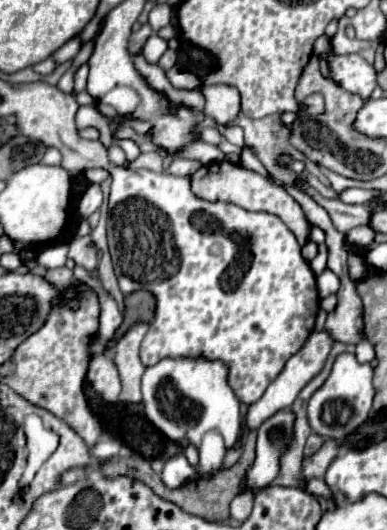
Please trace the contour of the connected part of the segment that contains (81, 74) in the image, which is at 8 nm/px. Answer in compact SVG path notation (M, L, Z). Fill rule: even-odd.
M84 63L84 65L80 65L80 67L76 69L76 73L74 73L74 91L76 91L76 93L80 93L80 91L86 89L86 79L88 79L88 65Z

